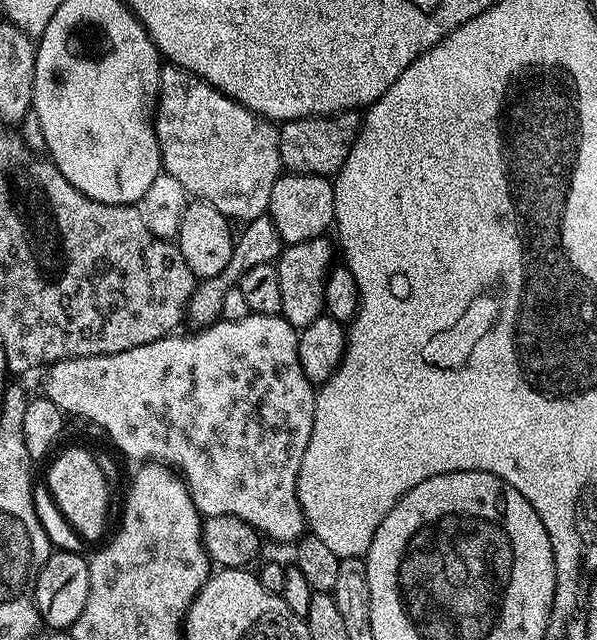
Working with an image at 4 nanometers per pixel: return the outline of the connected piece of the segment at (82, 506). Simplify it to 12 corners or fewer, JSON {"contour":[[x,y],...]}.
{"contour":[[83,448],[50,461],[47,488],[81,539],[102,541],[111,500]]}

